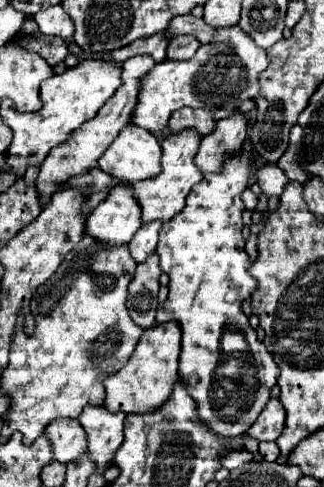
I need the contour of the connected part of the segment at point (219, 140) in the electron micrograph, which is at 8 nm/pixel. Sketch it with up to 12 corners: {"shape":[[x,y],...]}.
{"shape":[[247,116],[217,120],[203,136],[197,166],[219,172],[221,158],[247,138]]}

